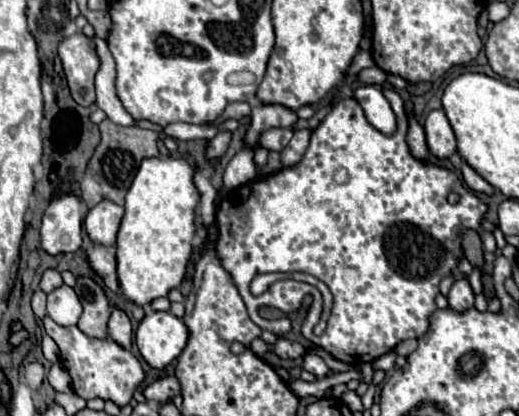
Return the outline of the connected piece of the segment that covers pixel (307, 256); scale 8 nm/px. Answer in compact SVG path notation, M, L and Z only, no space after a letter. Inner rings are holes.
M393 88L385 90L385 98L397 118L397 130L393 134L387 136L373 128L357 100L341 100L313 130L307 154L303 154L299 164L231 190L217 206L217 258L231 274L245 304L251 296L249 284L255 274L313 274L331 288L335 304L325 334L307 340L321 346L333 358L349 364L373 362L391 352L399 342L425 334L429 316L435 312L439 282L457 268L459 256L463 256L461 234L467 228L477 230L481 226L481 216L487 212L487 206L469 192L451 170L425 164L411 156L405 142L407 116L403 100ZM339 168L345 168L349 176L343 184L333 180ZM449 192L461 196L457 204L447 202Z

